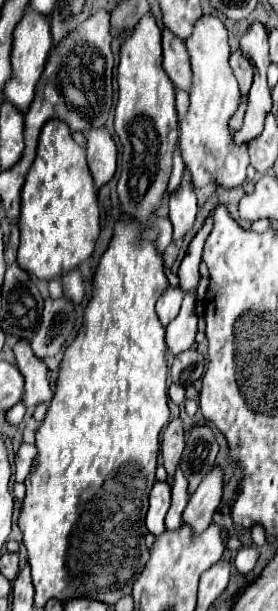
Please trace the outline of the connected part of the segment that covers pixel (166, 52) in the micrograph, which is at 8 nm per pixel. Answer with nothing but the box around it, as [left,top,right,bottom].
[163,27,191,91]

